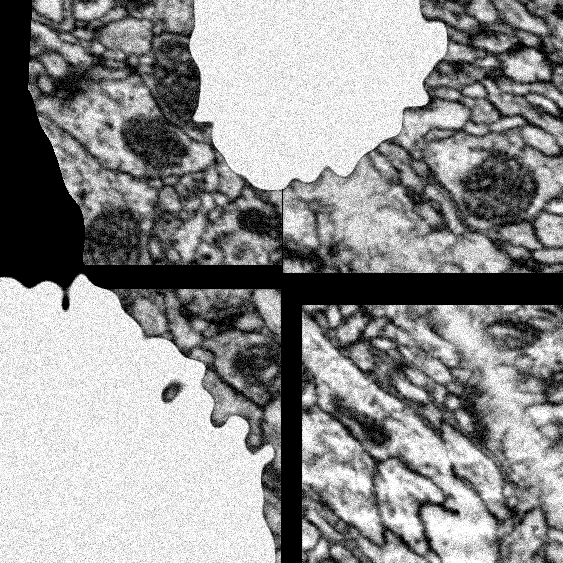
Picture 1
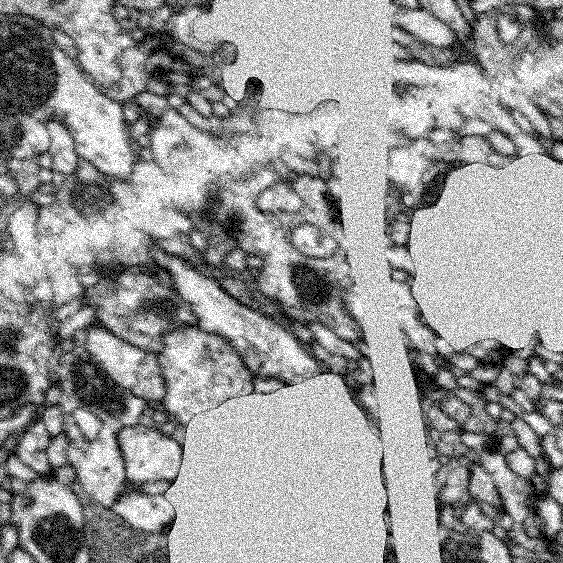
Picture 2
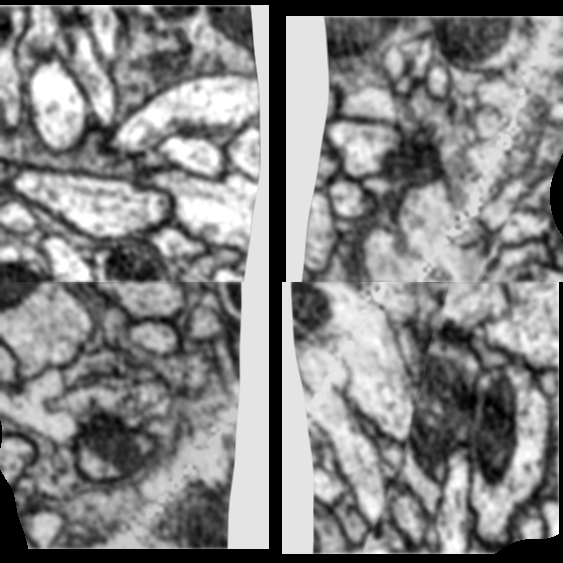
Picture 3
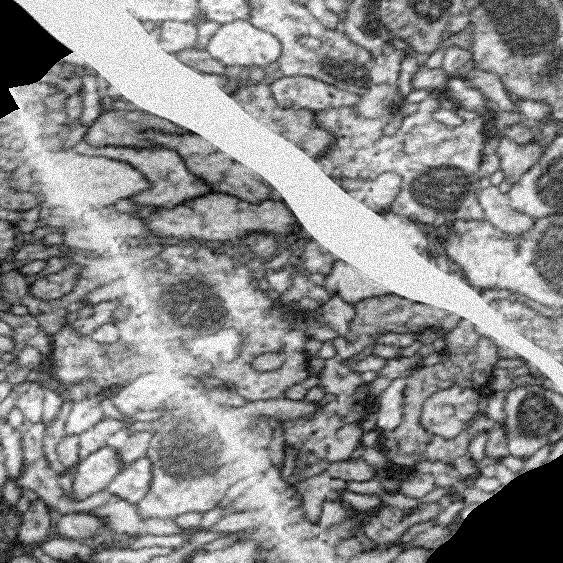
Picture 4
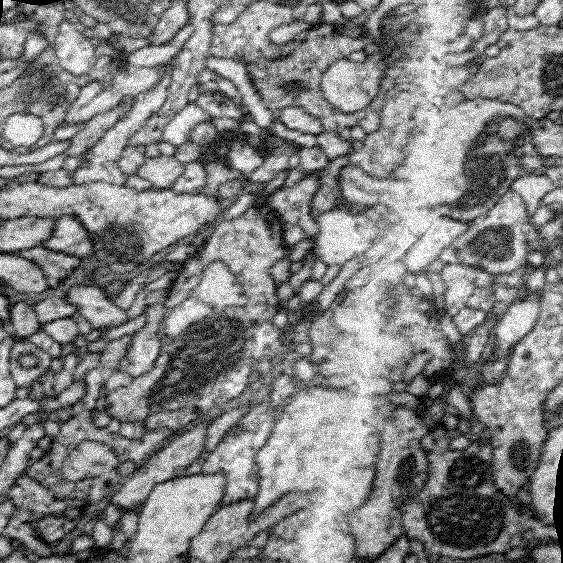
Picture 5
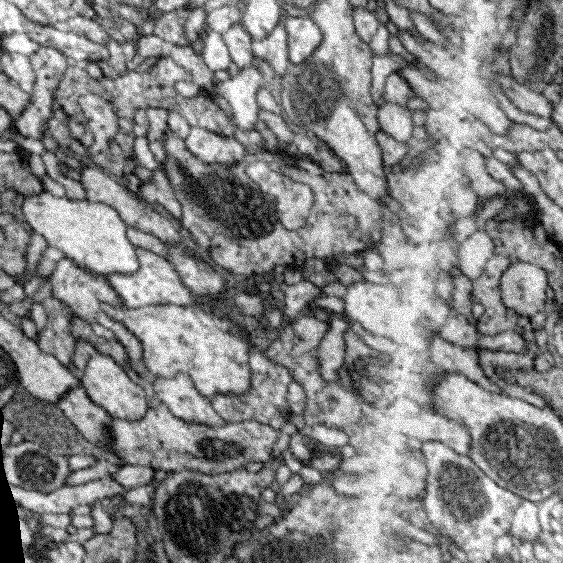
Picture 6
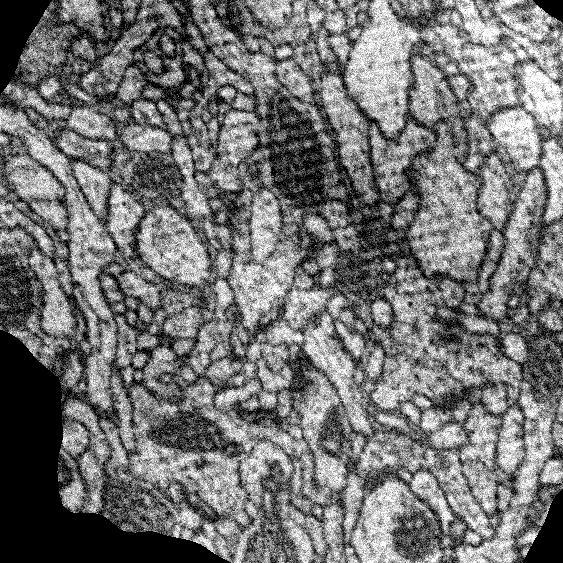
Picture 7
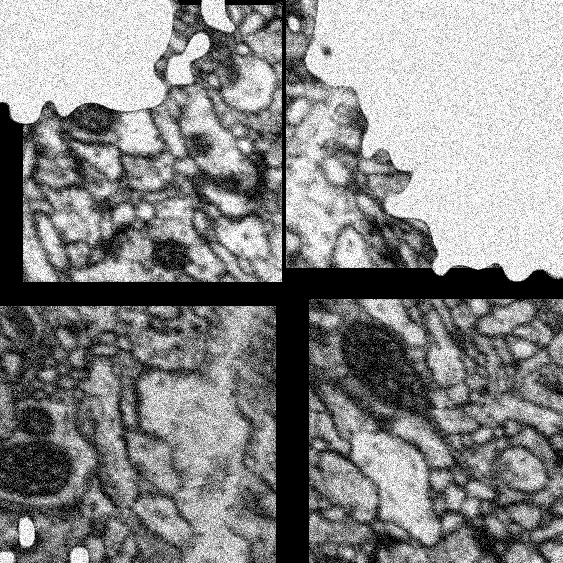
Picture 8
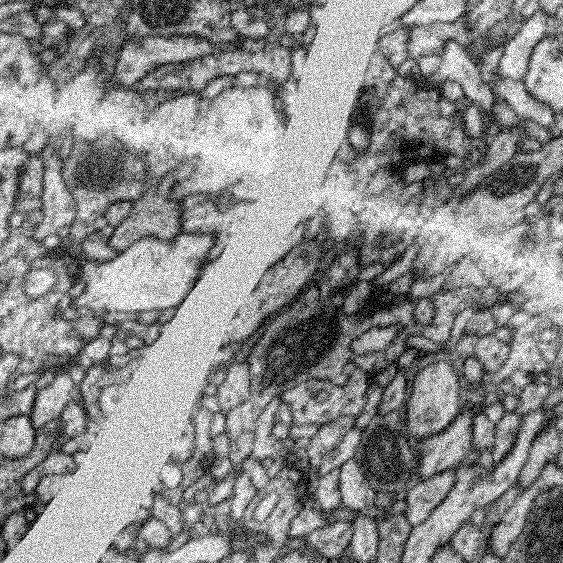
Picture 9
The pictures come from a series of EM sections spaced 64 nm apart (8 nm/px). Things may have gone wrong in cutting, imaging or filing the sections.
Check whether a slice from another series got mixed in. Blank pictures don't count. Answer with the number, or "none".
3

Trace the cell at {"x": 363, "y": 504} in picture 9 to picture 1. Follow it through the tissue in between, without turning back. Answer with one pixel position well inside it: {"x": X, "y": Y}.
{"x": 475, "y": 253}

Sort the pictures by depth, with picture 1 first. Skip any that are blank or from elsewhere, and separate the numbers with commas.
1, 2, 4, 6, 5, 8, 7, 9

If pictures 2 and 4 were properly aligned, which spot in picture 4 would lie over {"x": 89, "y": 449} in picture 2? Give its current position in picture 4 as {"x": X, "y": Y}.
{"x": 283, "y": 21}

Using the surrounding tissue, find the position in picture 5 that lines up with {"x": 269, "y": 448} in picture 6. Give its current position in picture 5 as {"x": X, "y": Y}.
{"x": 415, "y": 425}

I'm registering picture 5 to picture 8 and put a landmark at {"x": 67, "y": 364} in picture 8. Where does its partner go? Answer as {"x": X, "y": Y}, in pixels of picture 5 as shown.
{"x": 439, "y": 412}

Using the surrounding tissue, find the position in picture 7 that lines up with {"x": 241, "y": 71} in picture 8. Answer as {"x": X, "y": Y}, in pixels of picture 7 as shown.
{"x": 262, "y": 486}

